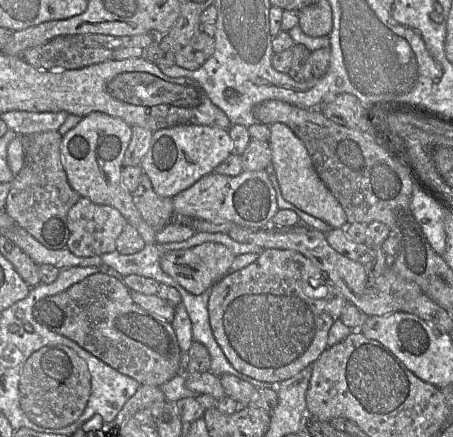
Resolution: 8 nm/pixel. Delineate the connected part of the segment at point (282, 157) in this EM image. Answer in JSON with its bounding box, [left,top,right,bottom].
[269,123,347,228]

